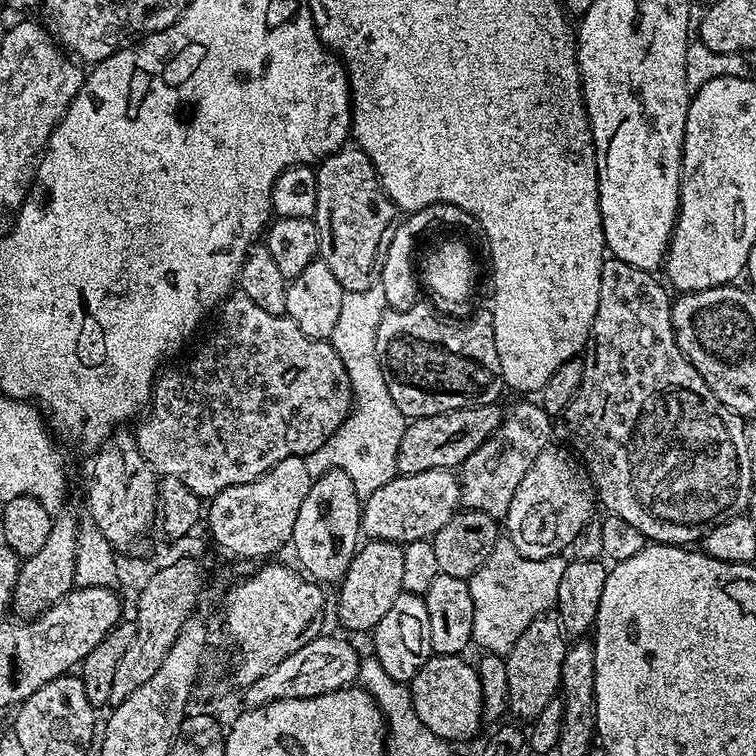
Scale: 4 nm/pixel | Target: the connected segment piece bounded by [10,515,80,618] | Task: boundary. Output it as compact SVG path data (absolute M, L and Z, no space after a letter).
M59 516L53 519L50 535L46 538L46 546L38 550L38 554L27 557L18 570L18 578L12 591L11 611L17 612L17 617L31 618L41 616L51 604L56 604L72 589L77 587L74 566L76 565L76 543L80 526L77 517Z

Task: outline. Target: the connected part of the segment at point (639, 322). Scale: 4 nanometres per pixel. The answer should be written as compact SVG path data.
M615 258L605 259L602 266L602 278L598 290L598 310L594 314L592 334L590 337L590 352L592 356L585 355L584 373L582 374L582 386L578 394L566 406L566 410L558 417L558 428L564 431L567 447L582 461L588 469L588 475L596 489L596 494L601 505L608 507L607 511L618 518L626 518L630 526L642 530L645 541L657 544L675 544L677 546L692 546L703 541L709 528L716 524L726 522L730 518L748 512L748 499L738 496L738 478L736 478L736 450L732 444L732 438L726 438L734 432L736 426L746 426L745 421L736 413L730 411L706 386L702 374L682 354L682 350L676 341L674 326L672 325L672 300L668 296L669 289L656 281L657 277L651 272L643 272L626 262Z

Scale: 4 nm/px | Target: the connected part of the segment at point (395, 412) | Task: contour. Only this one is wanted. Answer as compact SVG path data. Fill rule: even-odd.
M380 283L370 286L370 290L344 293L342 310L330 343L338 358L342 358L342 366L346 366L346 374L350 378L352 410L333 436L326 438L318 450L304 457L306 471L314 478L335 468L342 470L346 478L354 482L354 490L361 498L374 494L374 490L386 486L386 482L398 475L398 446L402 443L406 427L406 417L398 406L394 406L394 398L390 398L388 378L376 349L378 326L387 311L386 293Z

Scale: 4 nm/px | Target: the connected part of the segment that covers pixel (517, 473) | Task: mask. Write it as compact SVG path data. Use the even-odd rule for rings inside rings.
M539 403L509 407L498 430L494 430L494 434L474 450L474 454L465 458L458 469L461 505L465 509L473 508L490 514L498 522L503 521L510 510L510 502L514 502L514 492L522 486L522 478L526 478L526 470L530 470L534 458L549 447L552 428L554 432L553 417L548 416Z

